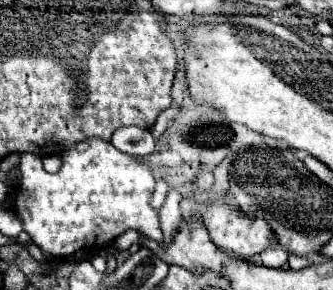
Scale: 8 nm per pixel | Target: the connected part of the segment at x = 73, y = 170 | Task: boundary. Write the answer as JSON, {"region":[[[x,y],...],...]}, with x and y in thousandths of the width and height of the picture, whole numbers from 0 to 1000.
{"region":[[[294,472],[258,479],[180,534],[186,576],[174,597],[138,597],[126,583],[120,541],[96,528],[72,528],[60,548],[66,590],[66,666],[48,679],[48,734],[66,755],[72,797],[96,810],[96,831],[138,872],[162,886],[210,879],[246,852],[324,852],[342,817],[372,803],[378,790],[420,790],[444,817],[480,817],[480,741],[450,707],[450,679],[462,666],[462,610],[450,576],[408,562],[402,541],[354,521],[330,486],[306,486]]]}

